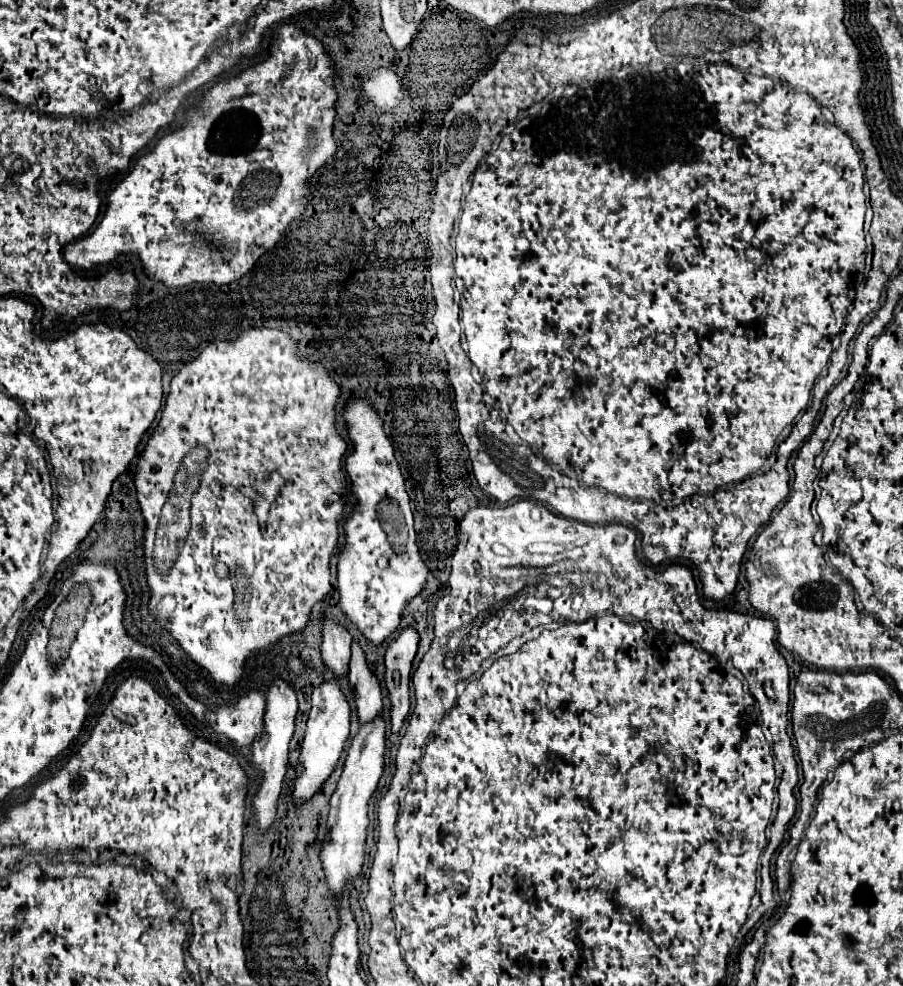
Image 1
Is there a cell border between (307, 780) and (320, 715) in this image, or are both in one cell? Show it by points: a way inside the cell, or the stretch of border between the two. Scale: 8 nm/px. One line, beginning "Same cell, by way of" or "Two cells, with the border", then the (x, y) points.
Same cell, by way of (313, 749)

